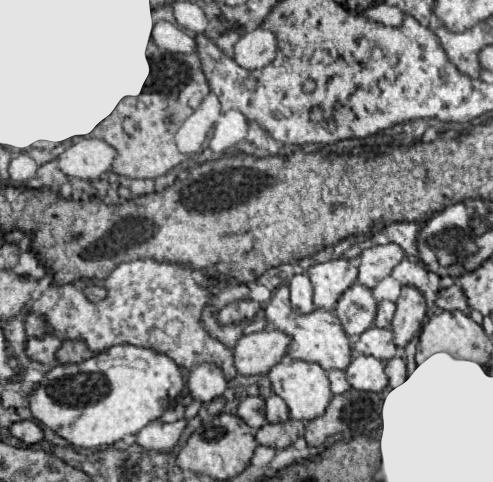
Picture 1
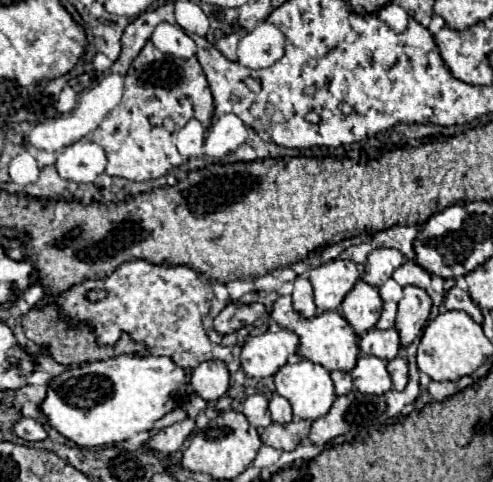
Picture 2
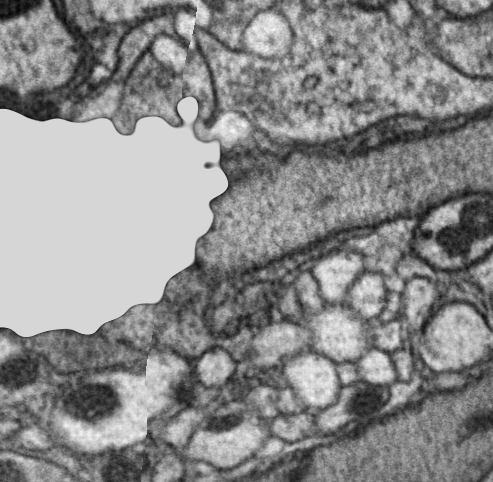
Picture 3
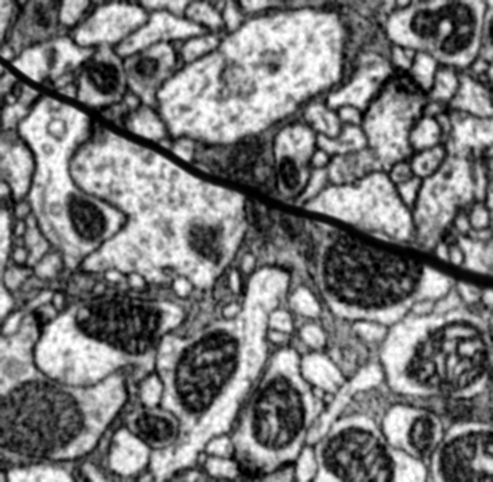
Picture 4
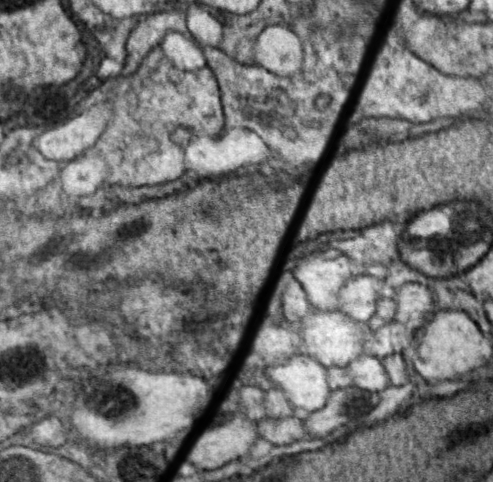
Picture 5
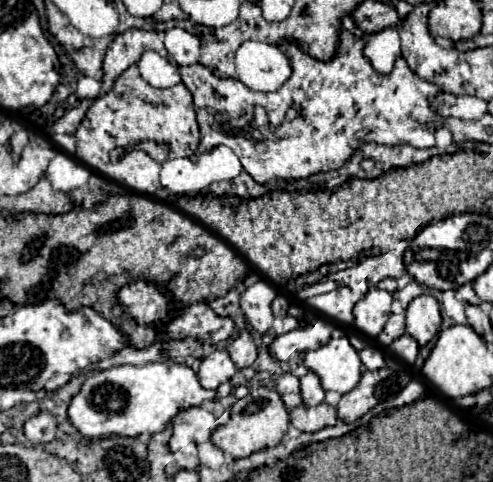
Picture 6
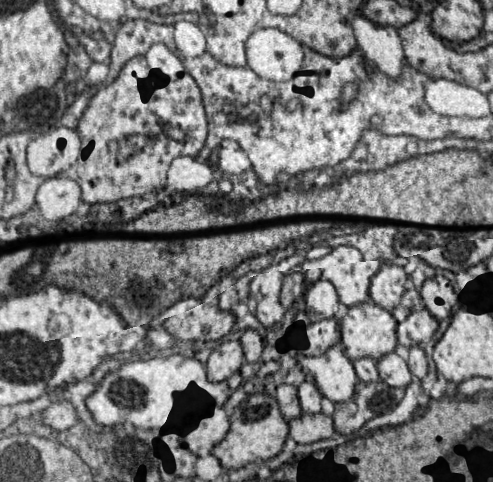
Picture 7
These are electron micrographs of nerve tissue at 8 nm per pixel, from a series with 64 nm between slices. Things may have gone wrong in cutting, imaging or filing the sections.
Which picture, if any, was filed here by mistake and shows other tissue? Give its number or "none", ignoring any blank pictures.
4

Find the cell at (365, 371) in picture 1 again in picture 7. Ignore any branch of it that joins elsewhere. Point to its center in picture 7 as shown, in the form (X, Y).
(394, 370)

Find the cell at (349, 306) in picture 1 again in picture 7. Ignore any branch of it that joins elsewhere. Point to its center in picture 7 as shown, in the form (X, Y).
(388, 289)

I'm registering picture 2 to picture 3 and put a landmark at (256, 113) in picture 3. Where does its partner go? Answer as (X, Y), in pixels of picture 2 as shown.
(254, 123)

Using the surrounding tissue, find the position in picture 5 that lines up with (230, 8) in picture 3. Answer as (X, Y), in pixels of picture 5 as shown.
(237, 23)

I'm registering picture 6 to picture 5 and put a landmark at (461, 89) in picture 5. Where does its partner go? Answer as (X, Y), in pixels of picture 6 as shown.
(467, 112)

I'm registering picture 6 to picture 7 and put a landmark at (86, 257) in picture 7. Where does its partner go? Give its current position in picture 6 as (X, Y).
(95, 269)

